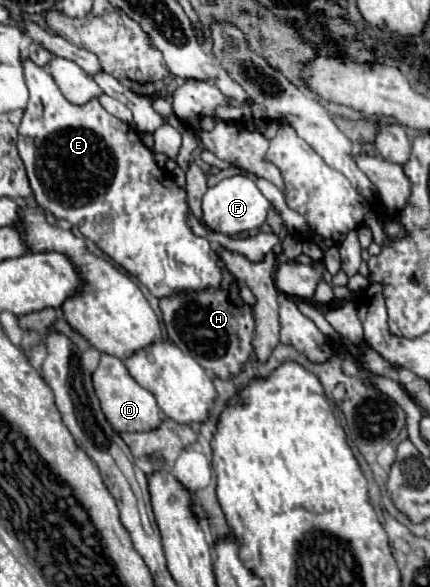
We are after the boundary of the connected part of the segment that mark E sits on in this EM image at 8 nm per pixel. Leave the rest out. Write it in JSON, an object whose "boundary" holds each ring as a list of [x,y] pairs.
{"boundary":[[[26,60],[24,74],[30,100],[18,128],[18,152],[26,166],[30,188],[38,206],[52,212],[56,218],[64,218],[78,226],[88,240],[92,240],[126,272],[134,274],[156,298],[170,296],[180,290],[220,286],[222,276],[216,266],[216,252],[212,244],[194,236],[186,226],[186,192],[176,186],[172,174],[168,180],[168,174],[154,162],[154,154],[144,146],[138,132],[108,114],[96,98],[84,106],[70,104],[46,68]]]}

